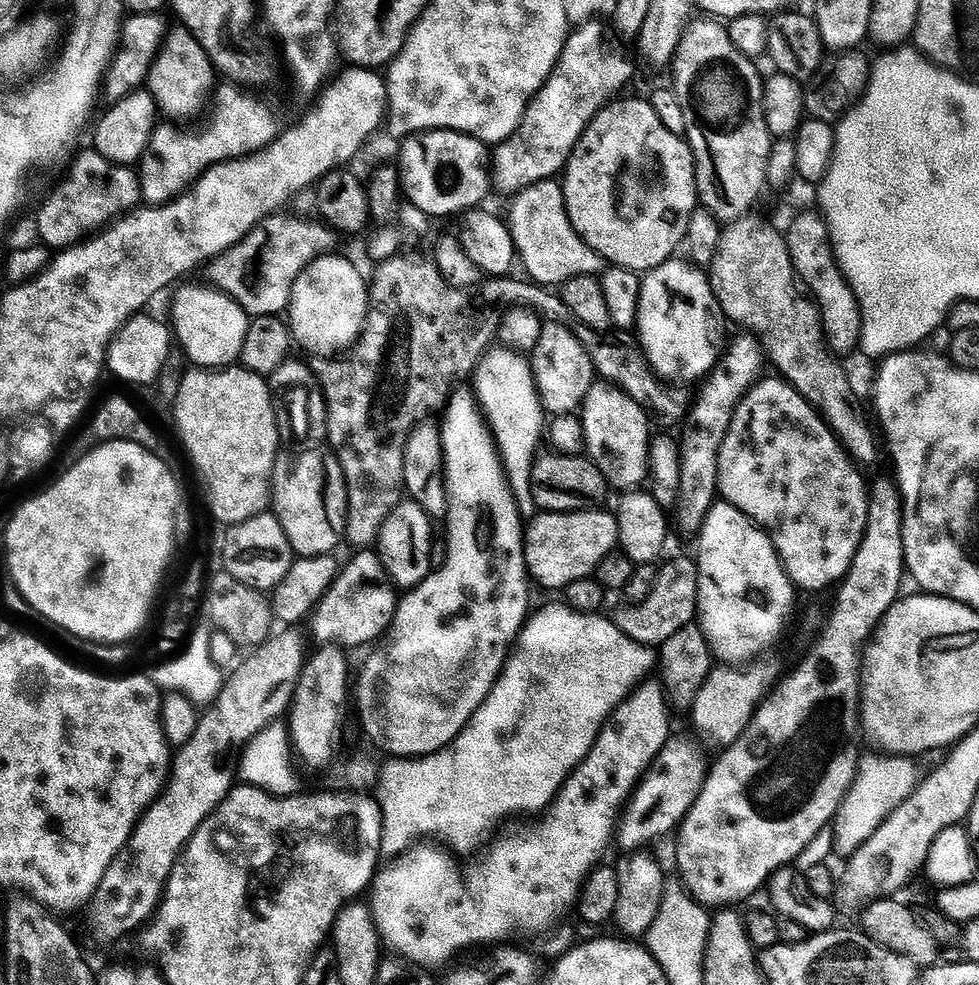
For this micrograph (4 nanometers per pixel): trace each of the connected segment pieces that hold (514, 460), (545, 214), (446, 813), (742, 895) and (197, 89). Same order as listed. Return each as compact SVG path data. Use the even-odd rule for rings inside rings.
M496 346L485 352L480 359L474 373L475 380L474 394L496 438L496 445L504 461L504 473L508 485L512 487L516 504L521 513L535 513L537 506L532 500L532 465L537 455L536 447L540 440L542 444L546 432L546 413L536 388L536 379L532 376L531 363L511 348Z
M555 179L543 180L540 184L531 184L522 193L511 201L512 240L516 243L519 259L524 259L524 268L527 274L537 285L556 284L563 286L567 280L576 276L595 277L592 268L605 267L605 260L579 236L577 232L568 232L570 218L564 209L564 190ZM516 224L520 225L516 225Z
M559 602L560 604L548 604L544 609L541 610L540 613L529 615L525 625L520 629L520 635L514 644L514 651L509 655L508 663L504 666L504 671L500 673L499 678L496 680L496 685L492 687L491 694L488 695L487 698L484 699L484 704L482 707L478 709L476 713L473 714L472 720L468 723L465 728L458 735L456 735L455 740L452 743L446 745L442 750L438 750L437 752L432 752L429 756L421 756L419 758L396 758L391 762L392 765L389 766L388 772L381 771L378 776L378 783L374 789L374 799L380 803L380 809L382 810L382 822L384 825L382 826L382 834L384 837L382 838L382 842L380 843L381 853L385 857L395 858L405 852L408 851L409 847L415 845L417 843L416 840L419 836L441 836L444 840L450 840L454 844L472 844L475 842L479 836L484 836L488 831L491 830L492 827L495 826L496 820L504 820L507 816L512 816L515 812L536 812L532 814L540 814L547 809L548 805L555 800L556 795L560 793L561 788L563 788L564 783L567 782L569 776L572 775L573 770L580 765L581 762L588 757L590 754L590 750L592 747L596 745L596 739L600 737L601 730L604 729L605 724L608 723L609 720L612 719L612 713L616 711L617 708L620 707L621 704L624 703L640 686L644 683L645 680L649 679L650 673L648 672L657 667L658 664L658 656L655 651L649 645L639 644L638 642L634 642L630 638L626 638L626 634L622 634L622 630L618 630L618 626L613 624L611 619L607 615L604 614L589 614L586 612L576 612L573 608L568 607L567 603Z
M856 600L856 604L840 604L840 608L831 608L836 612L836 620L832 621L832 628L823 628L828 632L825 636L822 632L819 637L824 640L824 644L815 641L820 647L820 652L815 652L816 656L808 652L803 658L808 662L808 668L804 668L804 672L800 672L800 676L796 676L796 680L792 680L792 684L788 684L788 688L784 688L784 692L780 692L780 696L776 696L776 700L765 699L763 703L755 710L755 715L748 726L746 735L737 739L732 749L715 762L711 767L707 776L704 788L701 790L700 797L694 802L688 815L684 817L679 825L678 834L680 841L676 844L676 864L680 867L678 873L679 879L682 881L685 889L690 893L692 899L703 904L712 910L720 910L725 906L740 906L743 900L748 900L760 887L767 885L772 879L772 875L779 872L781 868L789 867L808 847L812 844L812 839L823 830L829 827L830 821L839 810L844 796L851 789L853 780L856 777L858 767L858 755L852 749L852 732L848 729L848 723L852 720L852 712L848 708L854 710L861 707L861 659L862 649L872 639L872 635L879 626L880 621L887 614L884 604L868 604L868 600Z
M179 30L167 35L165 45L156 57L146 81L146 90L156 101L157 109L172 120L192 120L202 115L218 83L217 71L206 50L198 40L188 44L191 34L188 30Z

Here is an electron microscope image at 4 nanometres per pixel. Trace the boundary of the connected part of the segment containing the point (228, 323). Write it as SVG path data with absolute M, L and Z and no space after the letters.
M206 286L193 292L180 292L176 296L176 313L171 323L174 336L184 347L184 352L200 370L223 370L235 365L242 354L242 342L246 342L249 315L237 300L231 300L225 292Z

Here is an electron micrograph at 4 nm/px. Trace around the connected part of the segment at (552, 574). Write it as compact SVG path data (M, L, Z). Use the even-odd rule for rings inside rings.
M608 510L595 512L546 512L531 517L524 530L524 565L528 568L529 577L536 580L544 588L563 590L570 586L570 582L578 582L595 577L602 558L617 551L620 543L620 531L615 515Z

